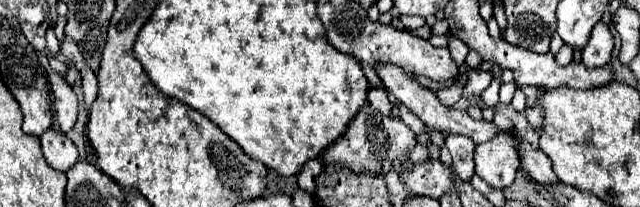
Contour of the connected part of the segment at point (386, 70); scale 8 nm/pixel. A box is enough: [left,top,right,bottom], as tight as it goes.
[375,63,501,145]

